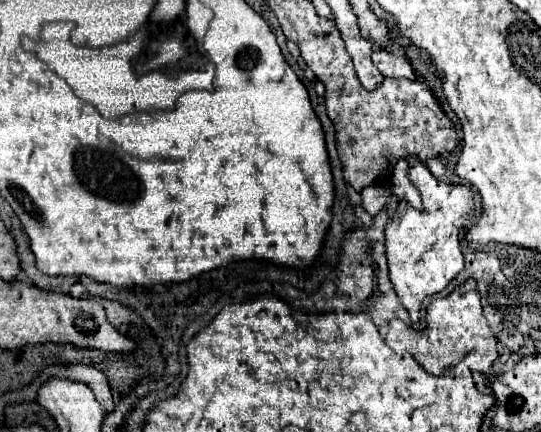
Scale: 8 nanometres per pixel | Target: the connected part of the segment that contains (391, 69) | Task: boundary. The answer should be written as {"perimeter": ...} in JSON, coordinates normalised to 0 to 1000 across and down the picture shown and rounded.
{"perimeter":[[[695,116],[688,125],[688,139],[695,148],[695,157],[713,176],[713,181],[754,181],[765,185],[765,162],[758,153],[758,144],[750,139],[750,130],[739,125],[717,125],[710,116]]]}

